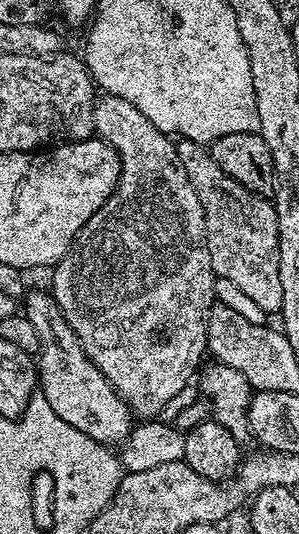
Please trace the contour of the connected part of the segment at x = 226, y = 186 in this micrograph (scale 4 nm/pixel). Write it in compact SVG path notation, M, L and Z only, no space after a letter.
M211 152L192 153L183 158L184 170L198 195L198 203L202 203L204 212L204 234L208 236L208 254L212 271L216 277L230 279L237 287L242 287L258 307L262 307L265 315L279 314L282 307L282 275L280 274L280 236L278 235L278 219L276 206L267 196L251 193L242 183L230 179L218 163L214 163Z

